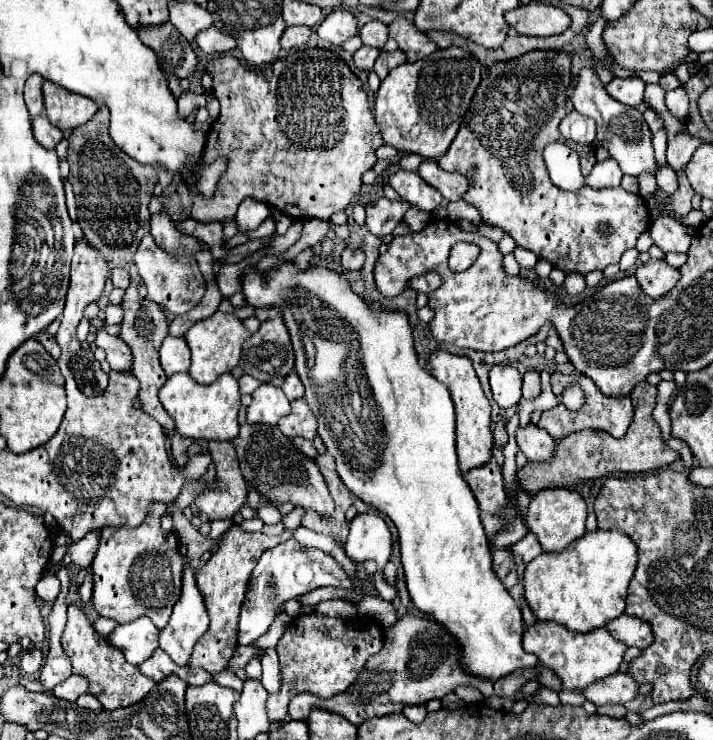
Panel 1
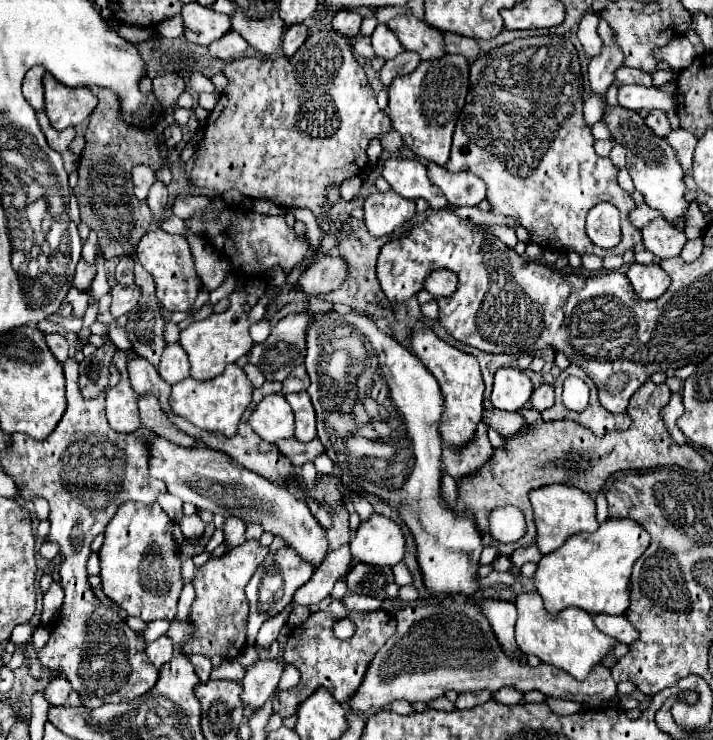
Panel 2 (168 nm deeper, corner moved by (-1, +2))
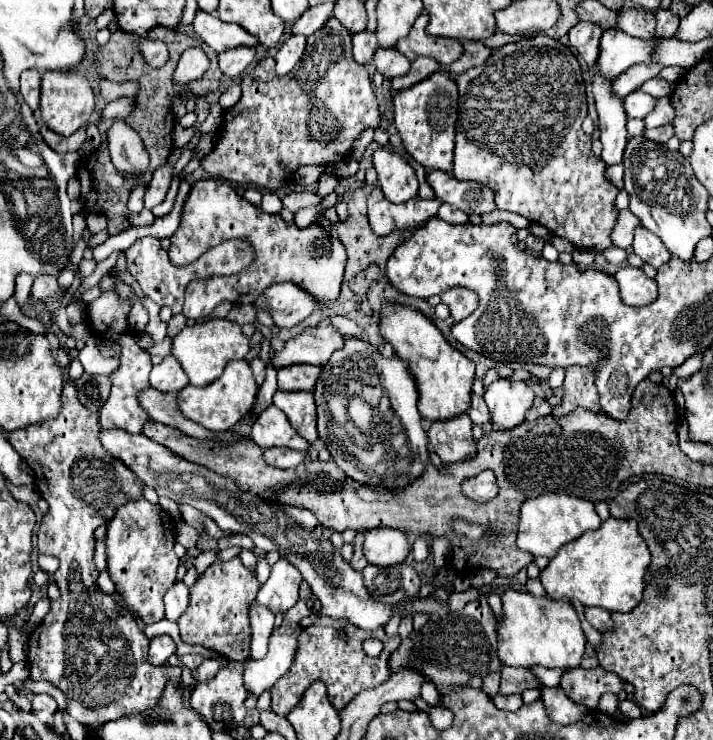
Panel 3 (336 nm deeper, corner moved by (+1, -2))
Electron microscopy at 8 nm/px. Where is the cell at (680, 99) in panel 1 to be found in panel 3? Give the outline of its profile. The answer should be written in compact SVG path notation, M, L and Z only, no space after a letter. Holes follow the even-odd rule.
M636 90L636 92L628 94L628 96L624 98L624 106L626 106L628 118L640 118L640 120L644 120L644 118L654 110L656 100L658 100L658 98L650 96L650 94L642 92L642 90Z

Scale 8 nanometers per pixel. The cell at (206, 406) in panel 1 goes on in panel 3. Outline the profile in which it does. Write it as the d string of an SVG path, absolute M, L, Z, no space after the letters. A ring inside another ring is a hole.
M232 360L226 366L224 374L218 380L214 380L212 384L204 386L204 388L188 384L184 390L180 390L178 392L178 406L186 418L198 422L200 426L204 426L212 432L226 432L252 410L252 404L256 400L256 392L258 392L258 386L254 382L250 362L248 360Z

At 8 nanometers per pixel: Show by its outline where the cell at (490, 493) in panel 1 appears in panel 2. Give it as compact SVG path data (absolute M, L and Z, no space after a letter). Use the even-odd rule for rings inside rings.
M478 424L478 432L474 436L474 440L460 450L452 450L452 448L444 448L442 454L442 464L444 470L460 484L460 480L464 480L466 476L472 476L476 472L476 468L482 468L482 464L486 464L486 460L490 460L494 448L488 440L488 428L486 424Z

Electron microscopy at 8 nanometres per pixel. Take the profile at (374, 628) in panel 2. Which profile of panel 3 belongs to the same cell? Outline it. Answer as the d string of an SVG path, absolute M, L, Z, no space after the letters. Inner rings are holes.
M334 620L330 626L324 626L324 628L314 624L304 628L298 638L298 654L294 658L294 664L272 688L272 710L278 712L280 716L286 716L300 702L302 694L314 680L322 680L326 684L332 706L336 710L342 710L364 688L374 688L388 680L390 676L388 660L398 646L400 646L400 636L388 638L384 634L384 628L378 628L374 632L364 632L344 620ZM340 630L344 630L344 636L340 636ZM366 638L382 640L384 650L380 652L380 656L372 658L364 652L362 644Z

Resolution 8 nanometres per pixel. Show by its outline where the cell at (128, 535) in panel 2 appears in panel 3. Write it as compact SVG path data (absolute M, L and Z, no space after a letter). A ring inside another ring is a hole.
M144 498L122 504L114 514L114 520L108 524L108 572L126 606L142 618L144 624L154 624L164 618L162 598L176 582L176 570L180 564L180 558L174 554L172 546L174 520L160 508L160 504L152 504Z

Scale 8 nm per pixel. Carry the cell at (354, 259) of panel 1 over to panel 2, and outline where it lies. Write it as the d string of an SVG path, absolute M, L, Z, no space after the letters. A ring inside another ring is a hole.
M324 254L302 274L298 282L304 294L318 296L338 290L342 286L342 280L346 280L346 262L340 256Z

